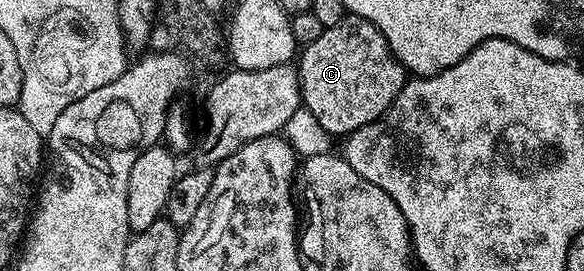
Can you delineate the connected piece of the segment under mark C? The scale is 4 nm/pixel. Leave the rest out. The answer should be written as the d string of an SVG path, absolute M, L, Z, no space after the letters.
M346 16L345 20L335 23L335 27L325 29L315 43L300 50L295 68L301 76L301 104L319 119L319 127L334 138L341 139L354 133L359 127L367 127L375 119L382 117L391 103L405 86L407 70L397 61L385 36L377 30L366 17Z

